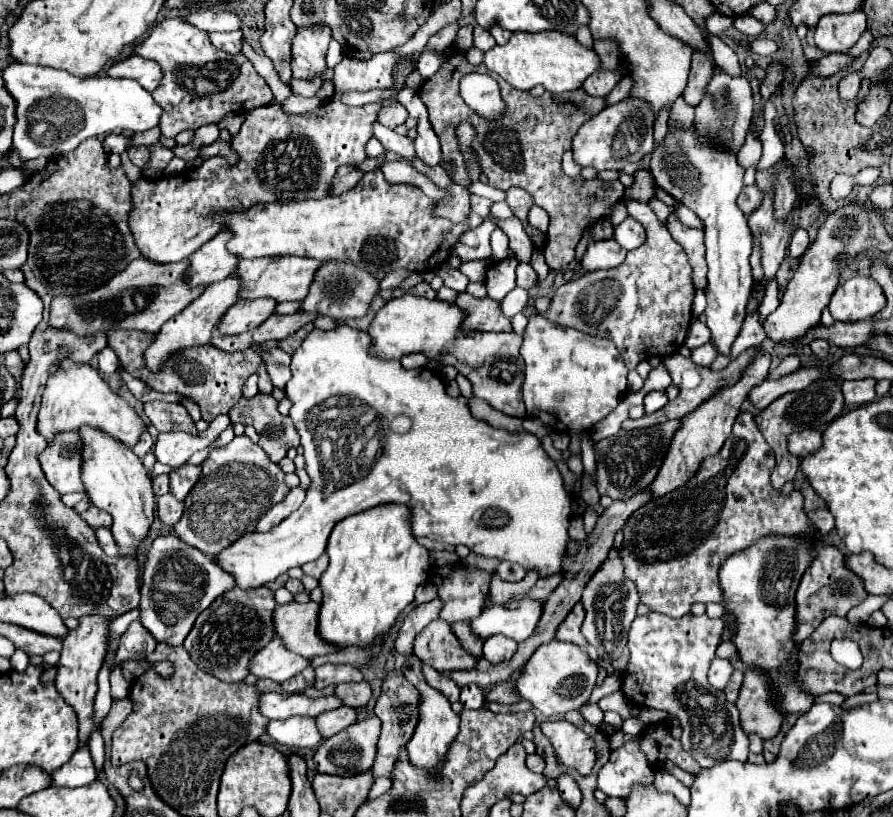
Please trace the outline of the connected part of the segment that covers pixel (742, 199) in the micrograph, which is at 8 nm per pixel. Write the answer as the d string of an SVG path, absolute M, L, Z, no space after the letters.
M743 188L737 198L737 206L745 216L749 216L761 204L761 198L763 198L763 192L759 188Z

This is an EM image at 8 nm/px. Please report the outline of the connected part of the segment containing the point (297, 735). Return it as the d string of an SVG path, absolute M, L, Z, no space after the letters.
M293 716L287 720L269 720L265 732L277 744L289 748L315 748L319 740L319 732L315 732L315 718Z

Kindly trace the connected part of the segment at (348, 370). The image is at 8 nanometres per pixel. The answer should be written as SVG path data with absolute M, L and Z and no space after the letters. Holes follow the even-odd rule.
M343 324L343 326L337 326L333 330L317 330L317 328L311 330L307 334L307 338L303 340L303 344L295 350L293 360L291 360L293 376L289 380L289 390L285 386L285 394L289 394L289 398L293 402L289 416L293 418L295 428L301 434L301 446L305 450L303 456L305 456L305 462L307 462L305 470L311 476L311 486L307 490L307 498L305 498L305 502L299 506L299 510L295 514L287 516L281 524L271 528L269 532L247 534L243 538L239 538L235 544L231 544L231 548L225 548L219 554L219 560L217 560L219 566L223 570L235 574L235 580L237 580L239 588L259 588L259 586L263 586L267 582L273 582L279 574L285 574L289 568L295 568L295 566L301 566L305 562L313 562L315 558L319 558L325 552L327 538L329 538L333 526L339 520L343 520L343 518L347 518L351 514L359 514L363 510L375 508L379 504L391 504L393 502L393 504L405 504L409 508L411 528L413 528L413 536L415 538L425 536L425 538L431 538L431 540L437 540L437 542L445 542L445 544L453 544L453 546L465 544L475 554L495 556L495 558L501 558L501 560L517 562L517 564L521 564L527 570L537 568L541 572L541 576L559 572L561 570L561 560L563 560L563 554L565 554L565 548L567 548L567 542L569 542L567 528L569 528L569 520L573 516L571 514L571 496L565 492L563 478L561 478L555 462L541 448L539 438L529 434L529 432L509 434L505 430L489 426L483 420L473 418L473 414L469 412L469 406L467 406L467 398L463 398L463 396L451 398L445 392L445 384L443 384L443 380L441 380L441 376L437 372L433 372L431 368L407 370L407 368L401 366L399 360L375 360L373 356L369 356L369 346L371 346L371 336L367 332L355 330L355 328L349 328L349 326ZM397 414L407 414L407 416L413 418L411 432L395 434L393 430L387 430L387 434L385 434L385 420L391 422L393 416L397 416Z

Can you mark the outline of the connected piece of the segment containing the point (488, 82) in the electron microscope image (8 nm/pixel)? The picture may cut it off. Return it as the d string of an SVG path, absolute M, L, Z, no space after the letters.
M467 74L461 80L461 96L469 108L473 108L487 122L501 120L507 106L499 94L499 84L485 74Z

